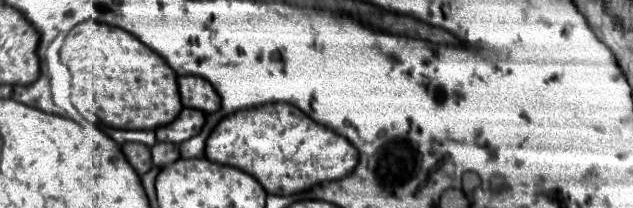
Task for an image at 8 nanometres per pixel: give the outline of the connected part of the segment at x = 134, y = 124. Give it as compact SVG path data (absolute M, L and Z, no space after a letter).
M92 19L80 23L66 37L60 55L72 73L72 103L80 113L94 113L104 125L116 129L158 129L174 121L182 109L174 69L158 53L120 27L110 27Z

